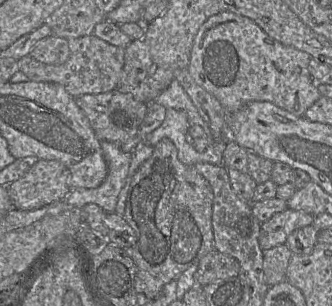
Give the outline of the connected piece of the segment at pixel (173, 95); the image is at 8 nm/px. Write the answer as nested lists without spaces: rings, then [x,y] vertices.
[[[174,79],[154,101],[166,108],[174,108],[185,111],[187,113],[190,126],[197,124],[204,129],[208,140],[208,146],[214,143],[214,138],[208,125],[203,121],[191,98],[176,79]]]

